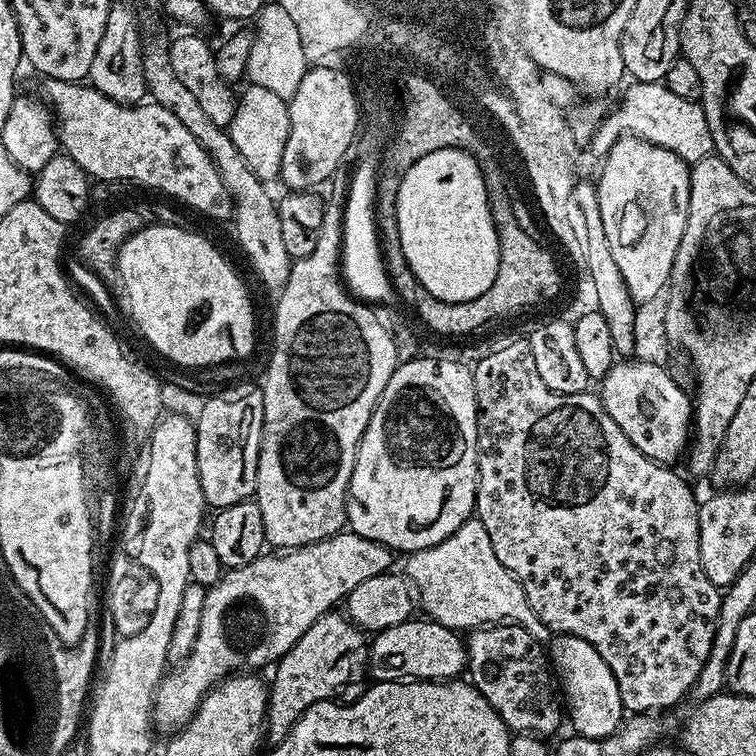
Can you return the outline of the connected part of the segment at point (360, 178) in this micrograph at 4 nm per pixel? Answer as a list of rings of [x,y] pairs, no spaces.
[[[356,172],[352,176],[352,185],[348,188],[348,201],[344,204],[344,237],[340,247],[340,271],[345,288],[358,300],[369,306],[397,303],[398,297],[388,277],[388,268],[384,264],[384,253],[380,251],[378,217],[374,207],[374,196],[370,189],[374,176],[368,172]]]

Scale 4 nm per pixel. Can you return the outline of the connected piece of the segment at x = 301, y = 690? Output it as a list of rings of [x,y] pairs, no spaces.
[[[333,610],[325,616],[319,616],[275,665],[276,673],[268,688],[267,743],[272,746],[282,743],[306,709],[323,700],[332,700],[339,688],[351,682],[352,676],[356,680],[366,676],[367,663],[368,644],[365,633],[347,615]]]

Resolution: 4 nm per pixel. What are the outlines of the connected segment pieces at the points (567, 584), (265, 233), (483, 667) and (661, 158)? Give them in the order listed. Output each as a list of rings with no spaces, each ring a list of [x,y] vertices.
[[[527,338],[512,340],[493,352],[488,352],[472,368],[472,381],[476,395],[476,510],[475,519],[486,526],[486,534],[490,534],[490,542],[494,546],[494,554],[498,554],[498,562],[514,574],[514,578],[526,590],[526,602],[530,602],[530,610],[542,618],[542,622],[554,634],[582,638],[598,650],[602,662],[610,666],[614,678],[618,682],[620,707],[628,714],[660,714],[663,708],[672,708],[685,695],[691,693],[694,682],[710,654],[710,646],[714,642],[716,621],[720,618],[721,589],[715,588],[706,578],[706,570],[702,570],[702,558],[698,538],[698,514],[700,504],[692,493],[692,488],[671,467],[652,460],[642,450],[638,450],[622,434],[618,422],[606,414],[599,395],[591,391],[578,394],[562,394],[550,390],[546,382],[538,374],[538,366],[534,363],[534,354],[530,351]]]
[[[147,37],[144,49],[144,69],[146,70],[146,82],[151,99],[161,104],[190,134],[198,140],[198,146],[206,150],[209,160],[216,168],[217,176],[222,178],[224,190],[228,194],[231,204],[232,224],[236,227],[236,240],[240,243],[242,251],[248,255],[256,276],[268,288],[279,290],[284,287],[288,277],[290,258],[286,254],[286,245],[282,243],[282,222],[278,222],[276,213],[277,205],[268,197],[265,181],[255,176],[246,159],[238,152],[238,148],[231,141],[229,133],[223,128],[214,126],[214,122],[202,110],[198,98],[178,78],[178,70],[174,70],[174,62],[170,60],[169,37]]]
[[[501,622],[471,629],[466,636],[466,647],[470,682],[494,706],[509,733],[548,738],[551,732],[559,730],[562,704],[545,645],[530,638],[522,625]]]
[[[627,134],[621,135],[608,145],[604,158],[604,165],[600,168],[600,180],[595,181],[603,229],[606,230],[610,251],[621,270],[629,294],[637,305],[642,306],[647,300],[654,299],[660,291],[663,293],[664,283],[673,279],[678,246],[682,242],[688,217],[690,168],[682,158],[678,158],[678,154],[662,146],[654,146],[654,142],[646,142],[642,138]]]

